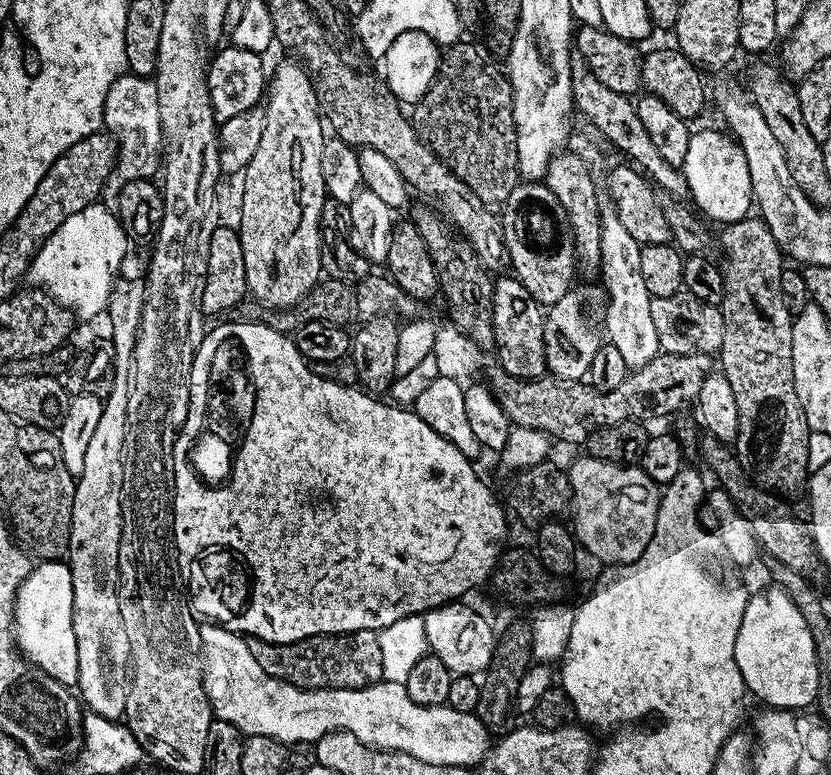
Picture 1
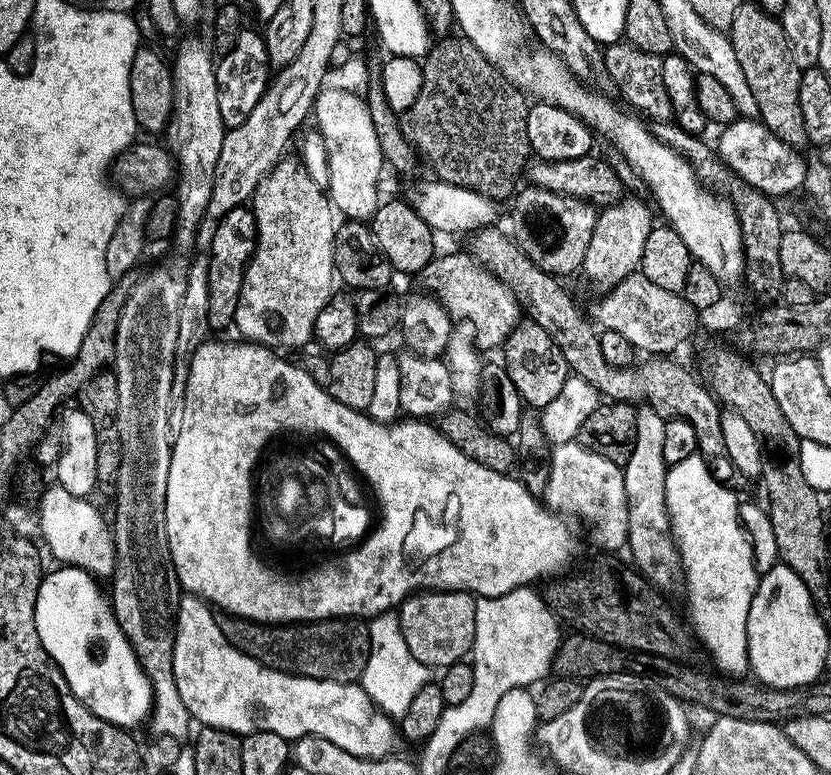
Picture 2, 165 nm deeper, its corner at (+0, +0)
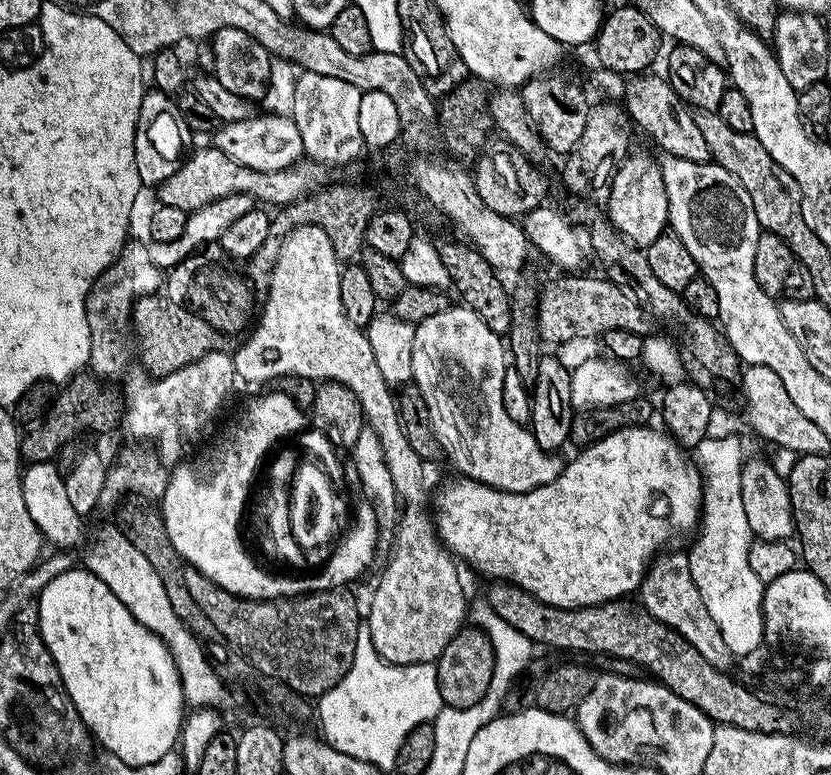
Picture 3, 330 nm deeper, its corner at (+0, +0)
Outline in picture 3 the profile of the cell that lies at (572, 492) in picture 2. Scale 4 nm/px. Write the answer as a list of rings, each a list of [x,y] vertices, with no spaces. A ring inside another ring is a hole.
[[[449,306],[446,310],[442,310],[442,314],[434,314],[434,318],[426,318],[421,324],[416,325],[416,333],[414,334],[414,342],[412,343],[412,378],[411,383],[419,388],[424,404],[428,408],[427,423],[430,425],[432,432],[436,436],[436,442],[441,453],[448,455],[448,460],[457,468],[461,477],[469,480],[477,480],[479,484],[488,484],[491,488],[500,488],[504,492],[529,492],[538,486],[542,486],[546,482],[550,482],[554,477],[559,475],[562,460],[559,455],[551,452],[543,452],[538,446],[538,442],[533,438],[531,431],[525,425],[514,422],[510,418],[510,414],[506,414],[506,406],[502,406],[502,382],[506,378],[510,367],[509,361],[506,359],[506,344],[502,336],[494,333],[486,326],[486,322],[482,320],[479,314],[474,310],[465,306]]]

